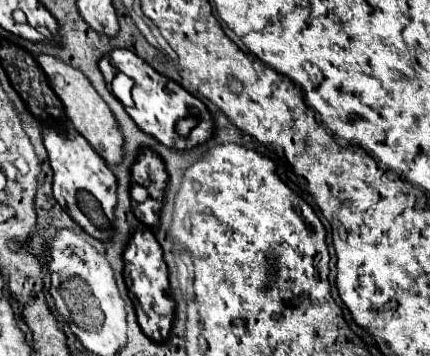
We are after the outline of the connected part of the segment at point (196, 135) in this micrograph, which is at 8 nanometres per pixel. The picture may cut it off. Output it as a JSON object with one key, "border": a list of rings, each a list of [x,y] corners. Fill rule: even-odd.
{"border":[[[123,48],[111,50],[111,54],[107,54],[107,60],[111,60],[111,64],[115,66],[117,72],[123,72],[123,74],[127,74],[129,78],[135,80],[135,86],[133,86],[133,100],[135,100],[135,106],[133,106],[133,108],[127,108],[127,114],[135,120],[135,124],[137,124],[143,132],[155,136],[161,144],[171,146],[171,148],[177,148],[177,150],[189,150],[189,148],[193,148],[193,146],[205,142],[207,136],[211,136],[211,132],[213,132],[213,118],[211,118],[209,110],[205,108],[205,104],[203,104],[199,98],[191,96],[187,90],[183,90],[177,82],[173,82],[173,90],[171,90],[171,80],[169,80],[169,78],[165,78],[165,76],[161,76],[159,72],[155,72],[145,60],[141,60],[141,58],[139,58],[137,54],[133,54],[131,50],[129,50],[129,52],[121,52],[121,50],[123,50]],[[183,118],[195,118],[195,120],[197,120],[197,126],[195,126],[195,128],[191,130],[191,134],[185,136],[185,138],[177,134],[177,122],[183,120]]]}

